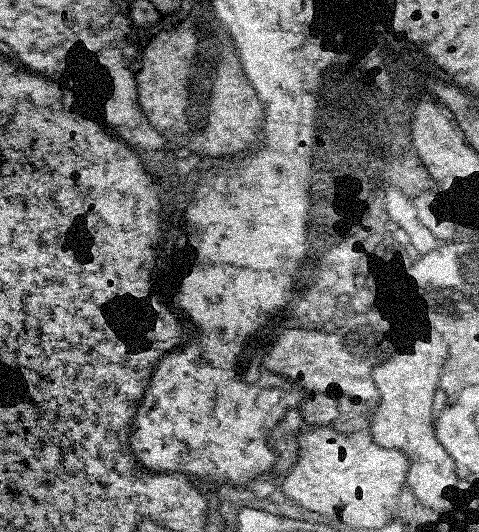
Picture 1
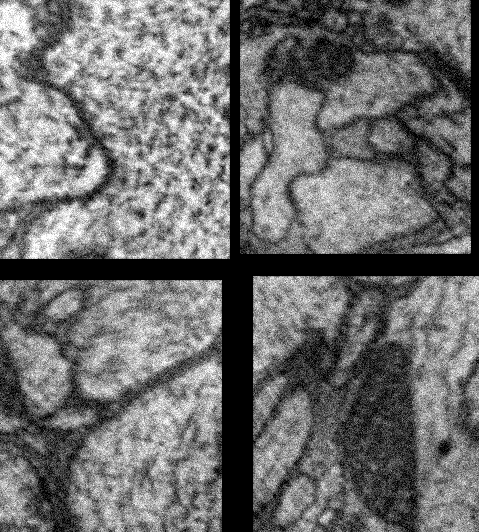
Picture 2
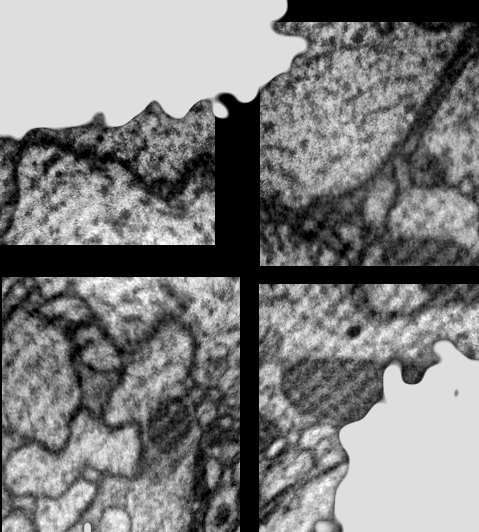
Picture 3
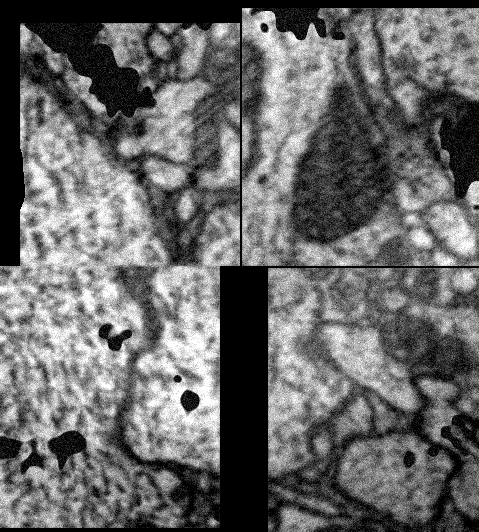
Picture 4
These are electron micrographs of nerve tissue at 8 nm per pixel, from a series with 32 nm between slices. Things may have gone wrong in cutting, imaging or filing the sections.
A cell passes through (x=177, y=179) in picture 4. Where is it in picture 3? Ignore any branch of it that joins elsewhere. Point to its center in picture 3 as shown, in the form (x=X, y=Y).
(x=376, y=203)

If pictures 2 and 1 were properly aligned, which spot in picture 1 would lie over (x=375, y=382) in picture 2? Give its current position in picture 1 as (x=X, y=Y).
(x=351, y=102)

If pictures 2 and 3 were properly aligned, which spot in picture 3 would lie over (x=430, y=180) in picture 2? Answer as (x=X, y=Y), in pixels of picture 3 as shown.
(x=53, y=312)

